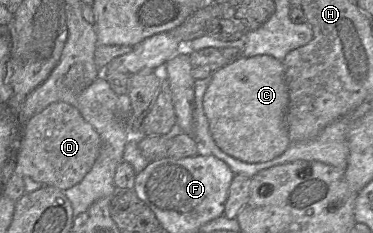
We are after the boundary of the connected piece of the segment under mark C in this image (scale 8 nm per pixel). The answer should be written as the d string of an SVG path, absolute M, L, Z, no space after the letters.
M269 56L240 57L212 72L203 96L210 135L226 154L247 163L270 161L290 145L285 115L289 103L282 61Z

